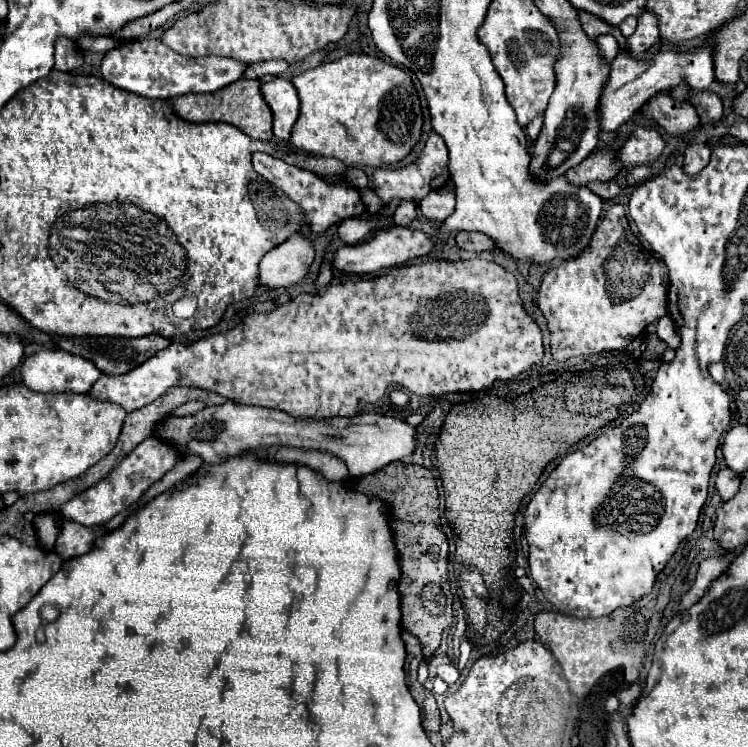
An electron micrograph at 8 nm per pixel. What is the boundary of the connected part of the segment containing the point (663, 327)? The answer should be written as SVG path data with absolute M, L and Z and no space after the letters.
M664 316L658 320L658 330L656 330L658 338L664 340L672 350L678 350L680 348L680 334L672 322L670 316Z

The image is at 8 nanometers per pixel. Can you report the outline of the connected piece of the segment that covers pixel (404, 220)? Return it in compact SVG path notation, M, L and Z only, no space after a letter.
M401 201L393 218L396 225L408 227L417 217L417 204L414 201Z

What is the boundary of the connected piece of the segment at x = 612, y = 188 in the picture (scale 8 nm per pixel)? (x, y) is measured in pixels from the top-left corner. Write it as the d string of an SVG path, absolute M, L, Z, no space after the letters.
M590 182L588 188L590 188L594 194L598 194L602 200L614 198L614 196L618 194L618 190L620 190L616 182Z

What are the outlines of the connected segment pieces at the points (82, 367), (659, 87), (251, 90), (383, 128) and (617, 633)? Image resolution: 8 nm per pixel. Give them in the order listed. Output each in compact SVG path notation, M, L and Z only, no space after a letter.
M42 350L42 352L34 352L30 356L24 358L22 366L20 366L20 376L22 382L36 392L44 392L44 394L58 394L58 392L90 392L92 384L100 378L100 370L94 366L94 362L62 352L62 350Z
M700 44L696 48L690 48L686 52L666 50L658 52L652 60L636 60L626 52L618 52L612 60L610 80L602 92L600 98L600 128L604 132L616 132L622 124L632 118L642 104L648 102L658 92L674 90L682 84L686 84L690 90L704 90L714 82L714 62L712 62L714 50L708 44Z
M240 78L238 82L216 90L212 94L184 94L180 98L172 98L172 110L178 118L186 122L226 122L248 134L256 140L270 140L272 138L272 112L264 98L260 98L260 82Z
M348 54L336 62L320 64L314 70L298 74L292 80L300 98L300 116L294 124L290 142L310 154L332 156L346 166L386 168L398 164L416 146L422 134L422 112L412 76L376 56Z
M632 606L616 610L606 620L602 618L580 620L564 614L540 612L536 614L536 634L560 662L570 692L576 696L586 696L590 688L596 684L596 680L614 668L624 668L628 682L638 680L640 664L644 658L642 638L646 634L646 620Z

